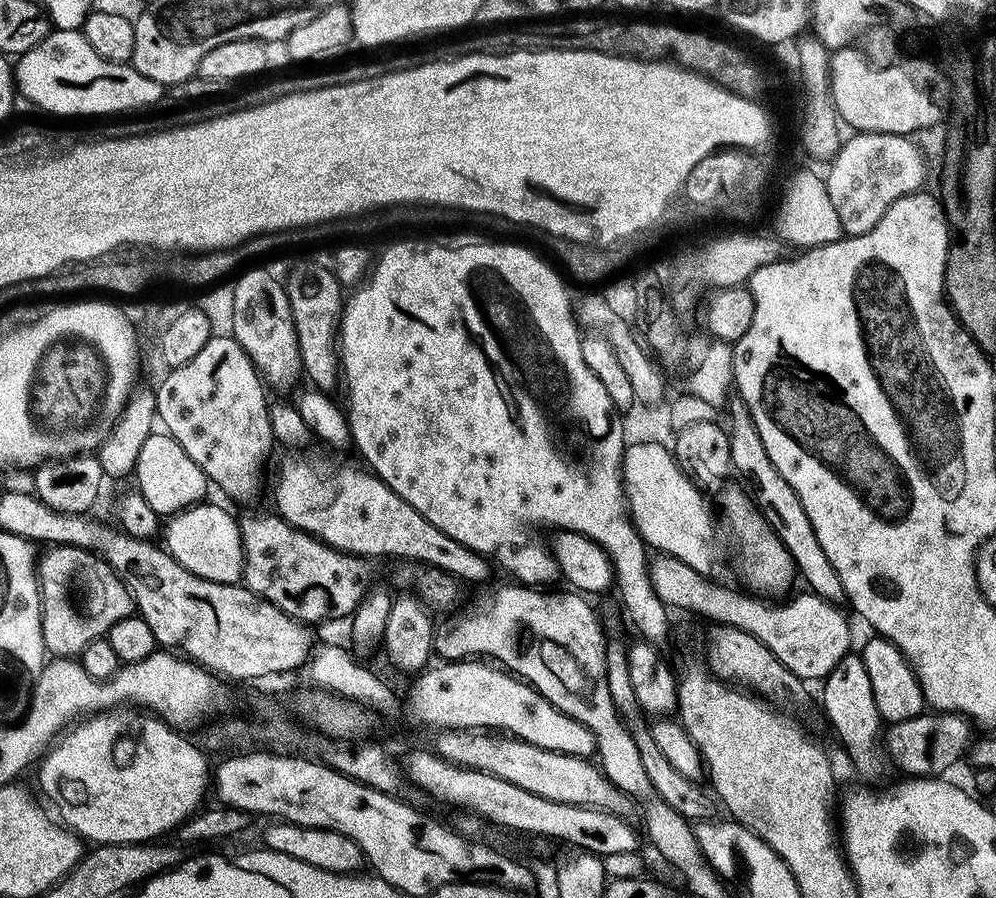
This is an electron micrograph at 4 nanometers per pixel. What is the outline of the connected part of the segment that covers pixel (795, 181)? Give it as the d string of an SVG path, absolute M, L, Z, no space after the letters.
M808 168L794 171L784 182L771 233L785 245L794 244L806 250L832 244L843 239L844 228L839 222L838 208L832 205L825 179Z

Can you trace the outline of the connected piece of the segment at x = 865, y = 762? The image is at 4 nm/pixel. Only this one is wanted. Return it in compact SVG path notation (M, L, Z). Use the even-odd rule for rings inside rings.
M849 654L834 666L834 670L822 681L824 687L824 712L832 723L838 739L844 743L856 772L861 781L880 780L890 771L890 761L882 743L882 717L876 705L870 674L859 655Z

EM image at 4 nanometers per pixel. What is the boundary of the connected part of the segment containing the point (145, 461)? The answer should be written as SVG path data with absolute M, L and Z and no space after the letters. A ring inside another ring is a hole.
M163 430L153 431L152 435L142 442L142 450L138 450L134 477L135 487L144 496L146 502L160 518L171 518L193 504L201 503L210 489L208 475L178 446L178 442Z

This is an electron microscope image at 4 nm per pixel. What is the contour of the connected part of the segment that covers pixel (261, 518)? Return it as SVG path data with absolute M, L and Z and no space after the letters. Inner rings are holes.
M275 513L241 515L238 523L240 537L243 540L242 584L252 593L260 595L285 614L301 622L315 624L314 622L351 617L375 581L373 579L376 574L373 566L375 563L369 557L341 552L321 542L312 534L293 527Z

